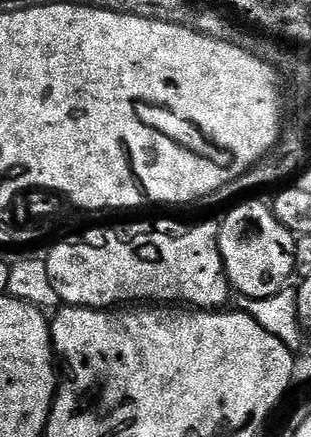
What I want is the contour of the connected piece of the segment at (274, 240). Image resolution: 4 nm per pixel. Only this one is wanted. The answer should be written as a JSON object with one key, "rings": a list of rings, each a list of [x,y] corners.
{"rings":[[[245,200],[234,205],[228,211],[225,219],[220,219],[219,225],[219,248],[223,256],[225,274],[229,277],[230,287],[241,293],[242,299],[246,298],[270,298],[275,296],[290,285],[289,278],[294,277],[293,265],[295,264],[295,236],[283,224],[279,224],[277,217],[273,215],[272,209],[257,200]]]}

